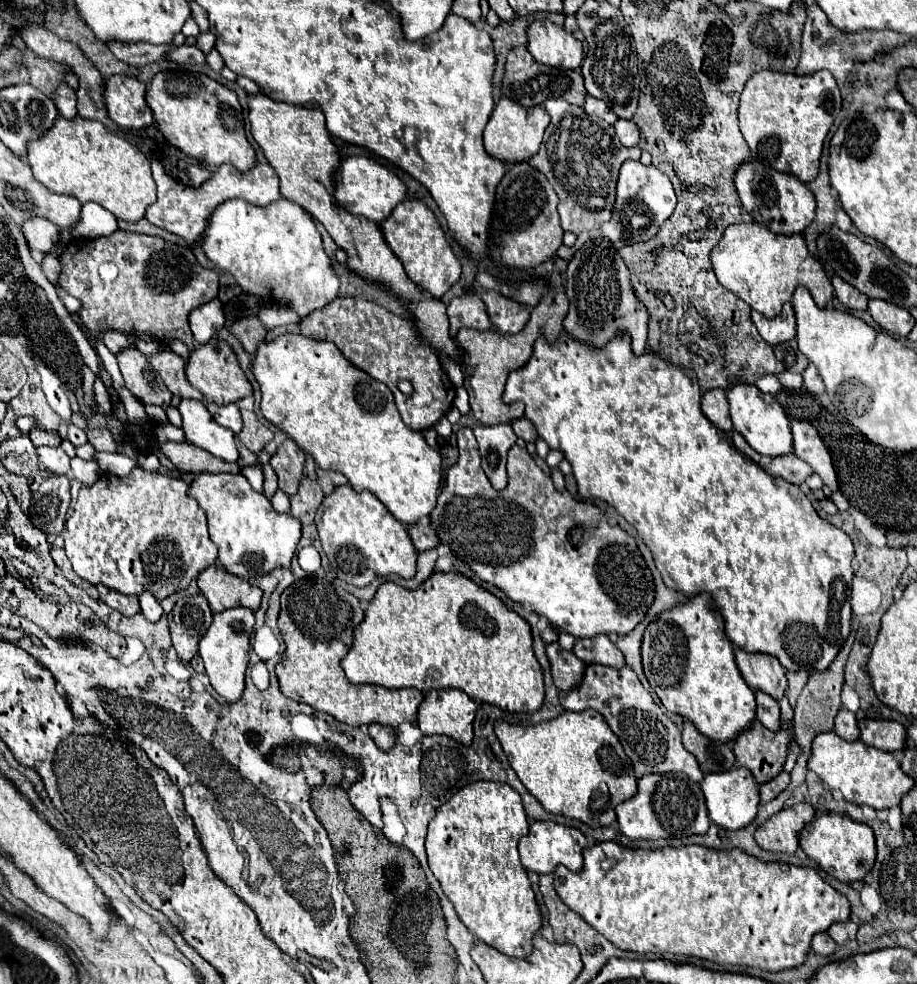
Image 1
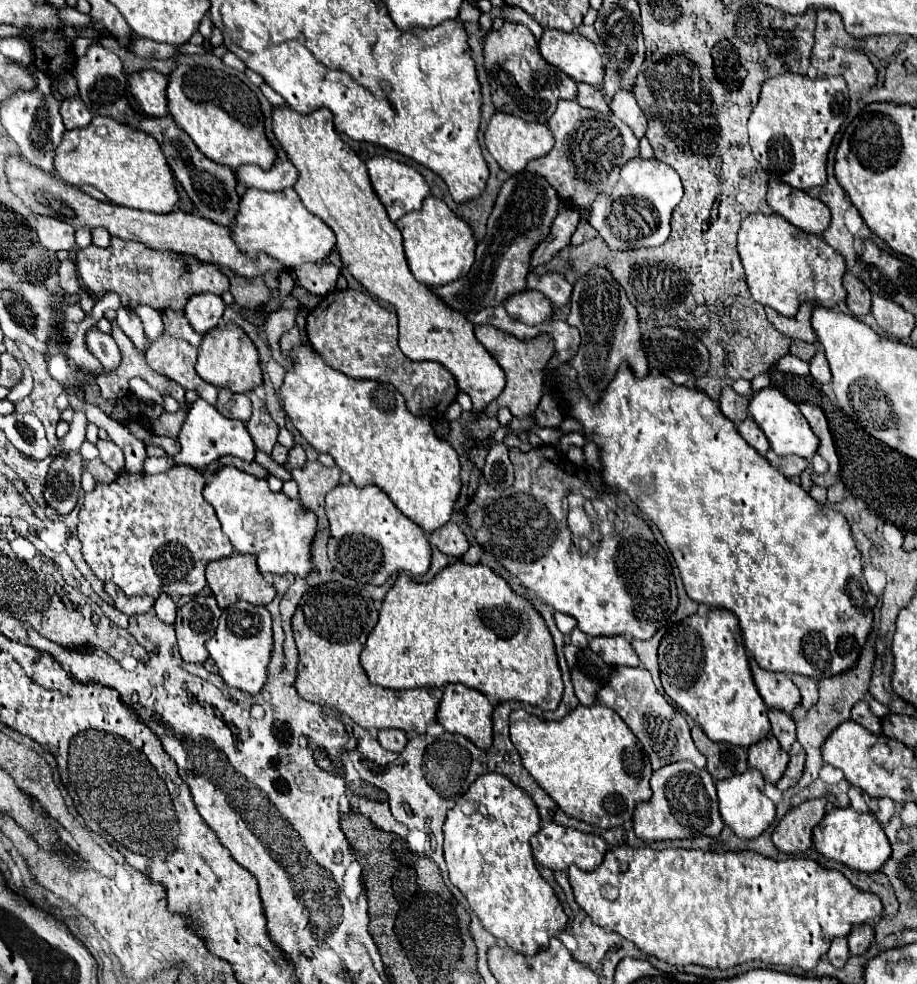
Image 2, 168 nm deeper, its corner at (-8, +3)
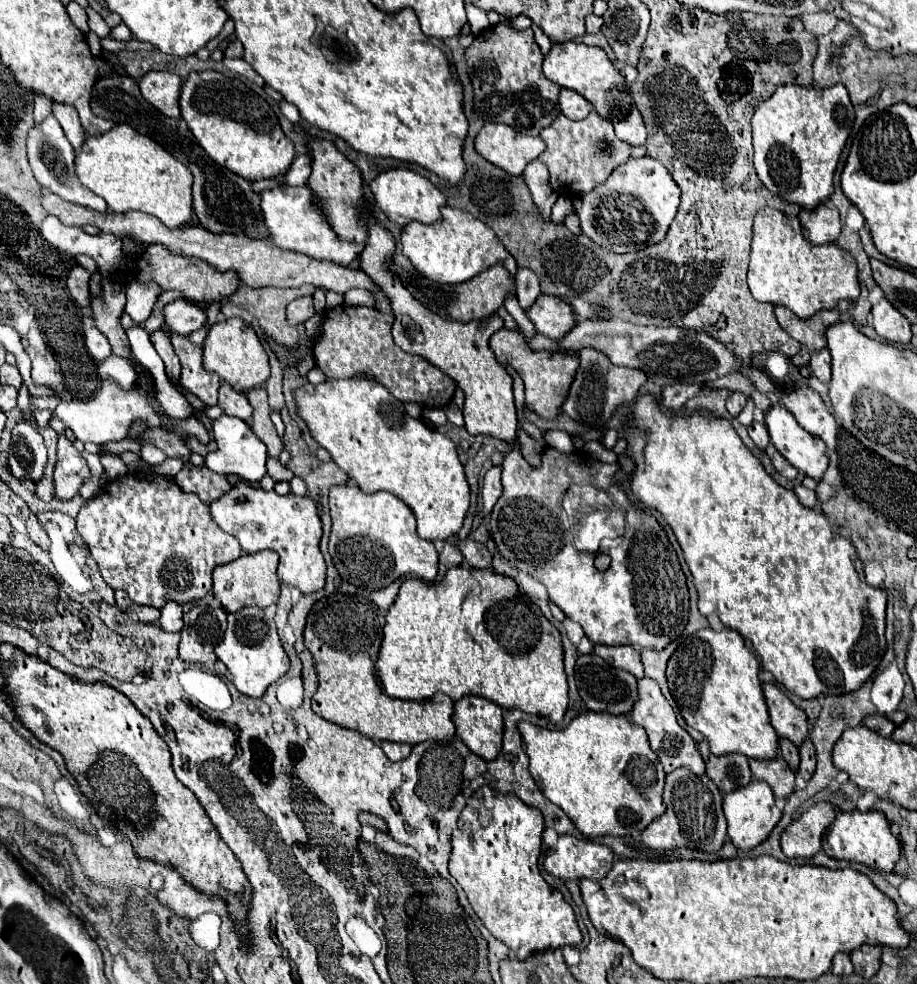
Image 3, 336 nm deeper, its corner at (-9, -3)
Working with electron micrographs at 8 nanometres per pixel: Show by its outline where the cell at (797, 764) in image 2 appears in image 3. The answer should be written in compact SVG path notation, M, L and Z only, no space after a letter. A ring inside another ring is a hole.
M806 738L802 742L802 746L800 746L800 768L798 768L798 774L804 780L810 780L814 770L816 770L816 750L814 750L812 740Z

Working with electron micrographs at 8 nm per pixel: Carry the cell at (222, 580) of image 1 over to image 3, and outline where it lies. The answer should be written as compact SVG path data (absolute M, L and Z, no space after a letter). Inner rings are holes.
M262 550L256 554L242 554L230 564L222 564L214 570L214 598L226 608L226 612L238 612L244 606L268 608L278 602L280 580L276 576L278 554L274 550Z

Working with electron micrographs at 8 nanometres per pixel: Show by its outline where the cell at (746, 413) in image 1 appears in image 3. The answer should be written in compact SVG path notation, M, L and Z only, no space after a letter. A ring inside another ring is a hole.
M772 404L764 418L770 432L770 440L778 448L778 452L800 474L820 482L828 468L826 444L818 436L806 432L780 404Z

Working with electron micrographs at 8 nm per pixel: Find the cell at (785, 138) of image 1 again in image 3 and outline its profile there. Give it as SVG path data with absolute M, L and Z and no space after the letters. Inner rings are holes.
M842 84L830 88L780 86L752 116L754 166L762 184L788 204L814 210L834 192L834 170L854 126L854 108Z

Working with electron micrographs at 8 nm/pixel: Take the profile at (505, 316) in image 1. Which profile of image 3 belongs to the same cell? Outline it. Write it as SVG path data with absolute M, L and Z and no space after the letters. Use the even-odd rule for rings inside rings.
M540 296L526 314L534 322L538 334L550 340L564 338L564 334L576 326L572 306L558 296Z

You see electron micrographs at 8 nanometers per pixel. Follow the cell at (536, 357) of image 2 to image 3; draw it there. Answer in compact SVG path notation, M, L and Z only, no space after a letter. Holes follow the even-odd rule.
M506 328L492 334L490 348L498 362L514 366L516 372L522 376L524 386L526 386L526 406L532 408L542 418L556 418L558 412L562 410L570 384L580 366L578 358L572 354L552 354L548 350L532 350L532 348L528 348L522 332L506 330Z

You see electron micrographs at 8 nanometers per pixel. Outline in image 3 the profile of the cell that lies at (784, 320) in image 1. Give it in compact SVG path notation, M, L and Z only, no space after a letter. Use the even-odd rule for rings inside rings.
M776 306L776 318L780 322L780 326L792 336L796 338L802 346L812 348L812 350L822 350L826 348L826 328L838 322L838 310L822 310L816 312L814 316L802 320L798 316L794 316L788 308L784 306Z

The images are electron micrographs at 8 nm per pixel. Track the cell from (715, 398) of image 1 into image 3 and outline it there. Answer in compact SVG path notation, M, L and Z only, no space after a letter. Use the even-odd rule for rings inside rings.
M732 392L730 398L726 400L726 408L728 408L728 412L734 414L734 416L740 414L744 406L746 406L746 394L742 394L742 392Z

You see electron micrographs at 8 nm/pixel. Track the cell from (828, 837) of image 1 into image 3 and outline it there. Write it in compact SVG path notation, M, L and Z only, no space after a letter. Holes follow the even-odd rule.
M878 810L868 812L840 812L826 834L826 844L832 850L832 858L860 862L874 870L892 872L894 864L900 860L900 840L890 832L890 822Z

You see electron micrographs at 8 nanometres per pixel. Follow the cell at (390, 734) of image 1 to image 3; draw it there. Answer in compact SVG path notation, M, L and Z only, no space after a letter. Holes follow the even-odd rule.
M382 742L382 750L384 750L384 754L386 754L392 762L398 762L398 760L408 758L412 746L410 746L410 744L398 744L398 742Z

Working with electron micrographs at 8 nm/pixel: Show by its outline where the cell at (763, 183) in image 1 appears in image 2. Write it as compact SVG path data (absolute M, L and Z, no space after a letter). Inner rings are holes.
M771 180L765 200L775 214L809 234L821 234L831 222L829 208L817 196L797 190L785 182Z

